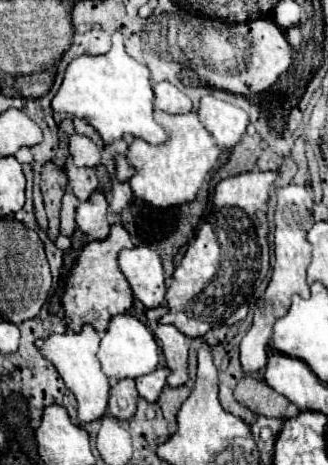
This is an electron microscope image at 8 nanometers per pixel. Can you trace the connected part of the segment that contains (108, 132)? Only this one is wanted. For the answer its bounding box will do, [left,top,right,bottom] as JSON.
[51,33,167,145]

